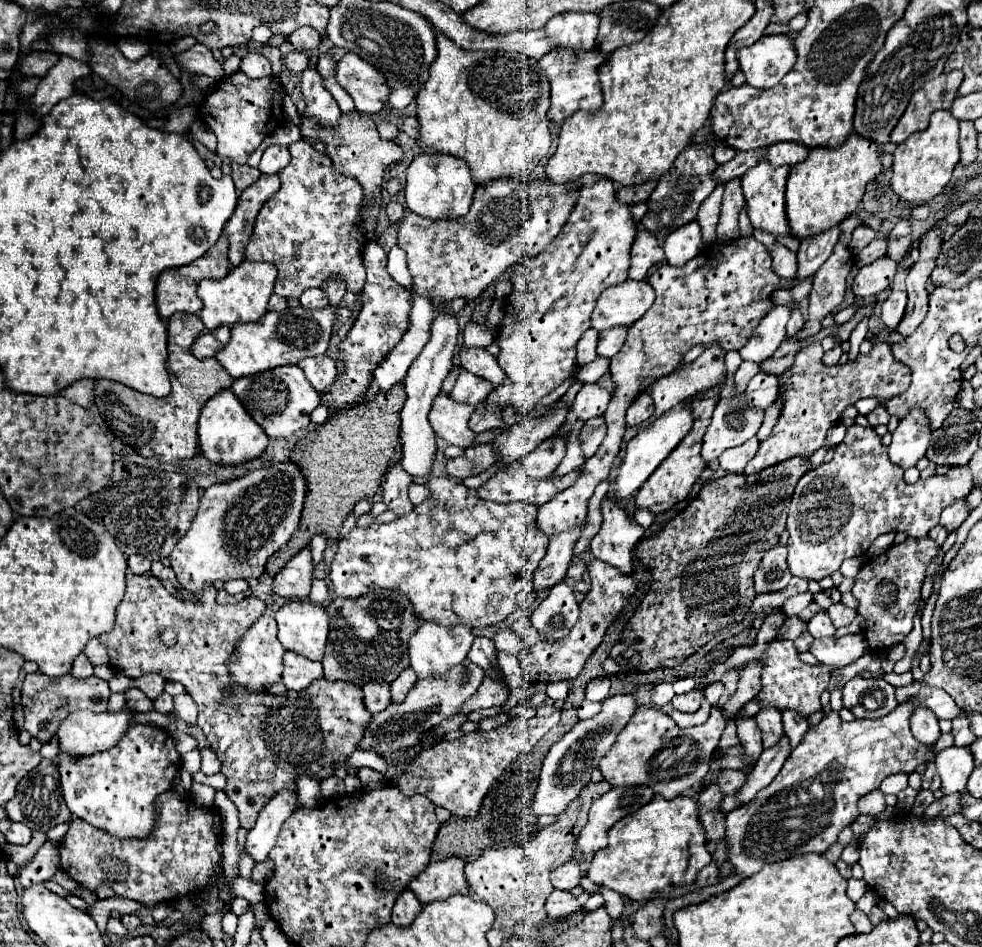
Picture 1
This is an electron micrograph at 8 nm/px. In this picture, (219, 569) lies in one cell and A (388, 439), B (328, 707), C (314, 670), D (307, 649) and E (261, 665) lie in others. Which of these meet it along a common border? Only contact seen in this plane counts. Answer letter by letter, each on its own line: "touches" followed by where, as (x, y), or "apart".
A: touches (300, 514)
B: touches (202, 586)
C: apart
D: apart
E: apart

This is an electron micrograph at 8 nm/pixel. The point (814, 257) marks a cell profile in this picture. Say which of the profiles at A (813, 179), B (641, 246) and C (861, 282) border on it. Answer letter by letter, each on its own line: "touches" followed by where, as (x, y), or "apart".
A: touches (820, 232)
B: apart
C: apart

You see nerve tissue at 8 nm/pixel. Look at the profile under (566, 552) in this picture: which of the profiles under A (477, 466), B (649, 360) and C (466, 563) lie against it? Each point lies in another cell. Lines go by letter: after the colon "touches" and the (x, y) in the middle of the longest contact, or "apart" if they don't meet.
A: apart
B: touches (567, 529)
C: touches (542, 558)

